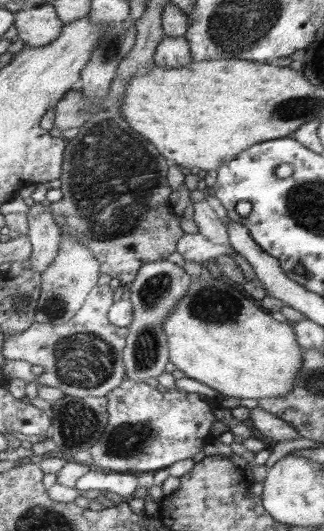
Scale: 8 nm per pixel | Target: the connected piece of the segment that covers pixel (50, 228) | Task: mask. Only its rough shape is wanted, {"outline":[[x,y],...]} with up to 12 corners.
{"outline":[[47,202],[29,206],[32,267],[40,274],[58,255],[61,230]]}

